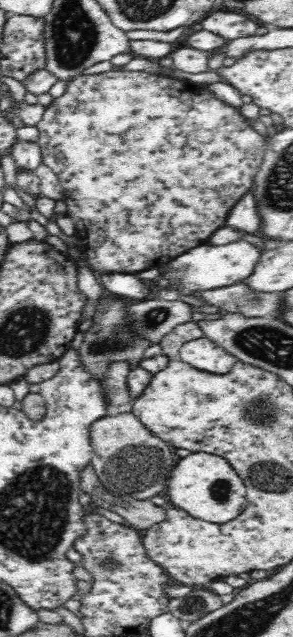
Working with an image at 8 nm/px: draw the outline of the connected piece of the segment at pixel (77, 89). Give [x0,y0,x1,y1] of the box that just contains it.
[36,68,266,274]

